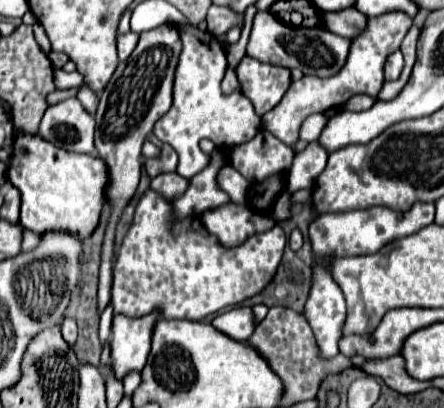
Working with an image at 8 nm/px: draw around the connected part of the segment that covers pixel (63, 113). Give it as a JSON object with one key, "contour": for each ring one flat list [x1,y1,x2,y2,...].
{"contour":[[68,98,56,106,50,106,40,122,40,134,60,148,82,154,96,154,94,150,94,116,84,110,76,98]]}

